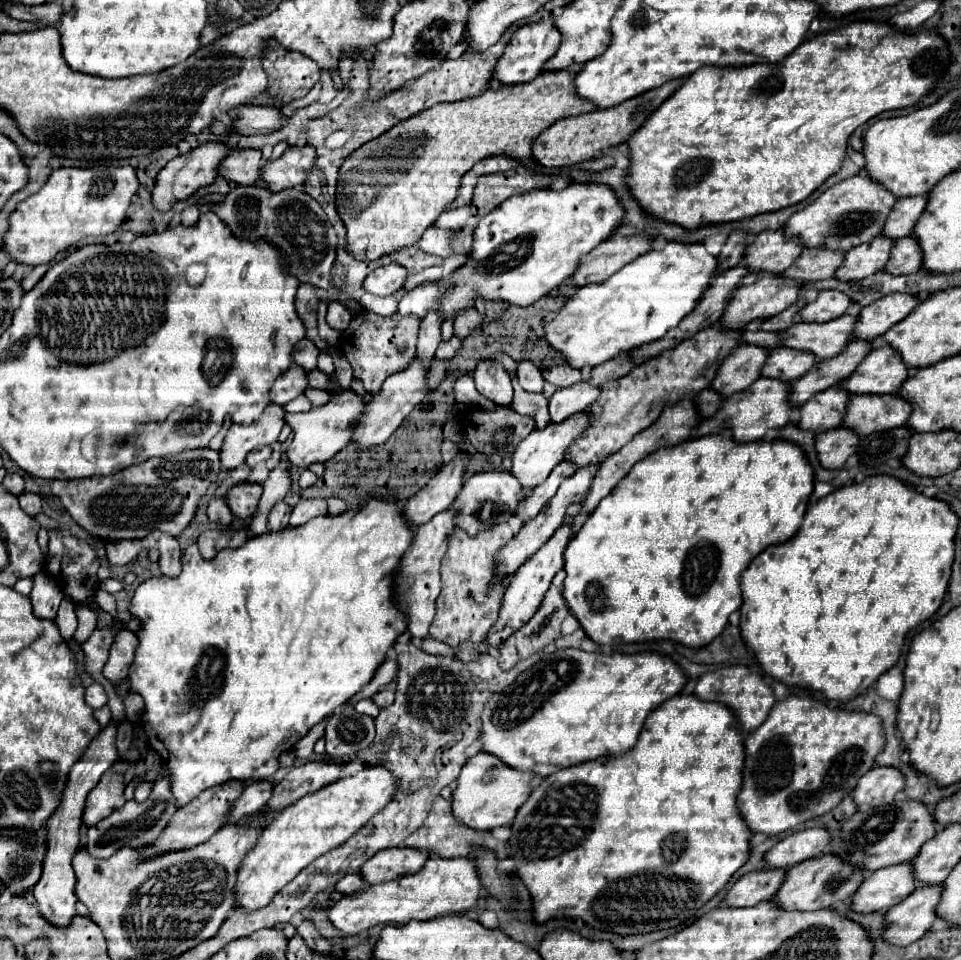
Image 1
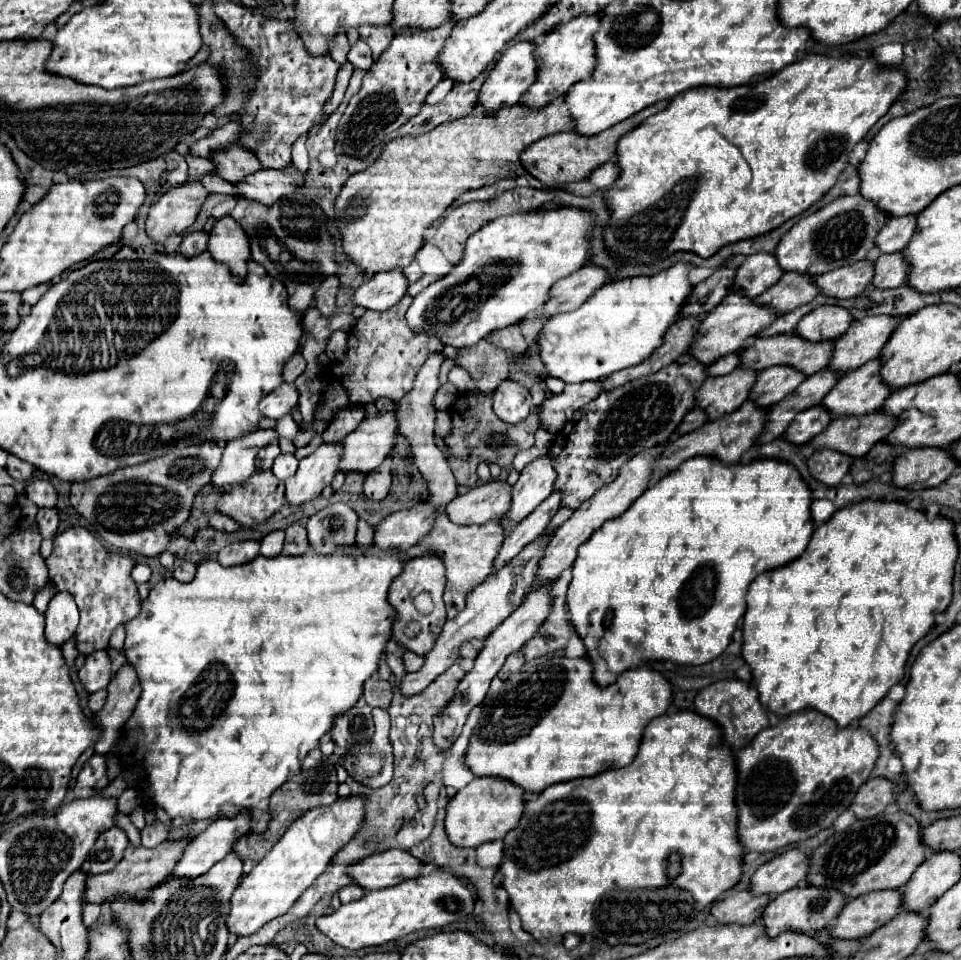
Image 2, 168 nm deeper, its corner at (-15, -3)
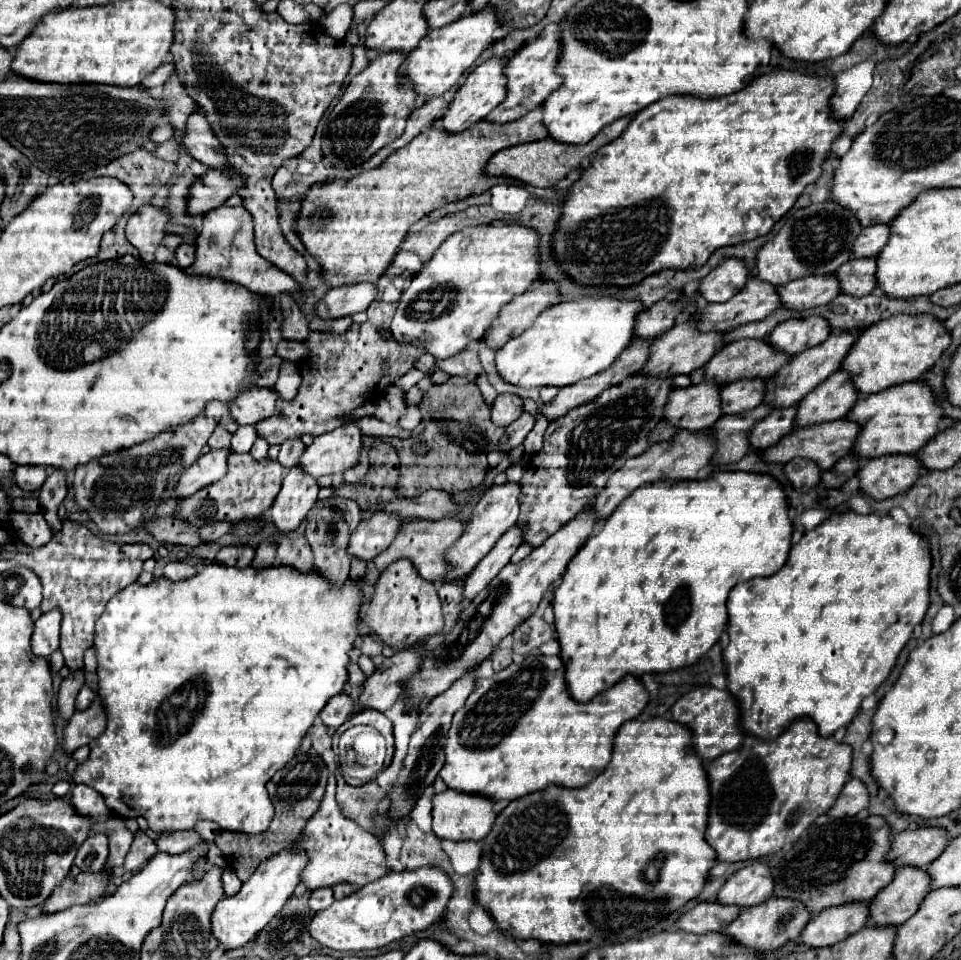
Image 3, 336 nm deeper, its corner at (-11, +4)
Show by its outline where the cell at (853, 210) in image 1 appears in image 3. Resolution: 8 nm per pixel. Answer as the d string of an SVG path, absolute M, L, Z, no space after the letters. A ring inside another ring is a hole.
M828 199L824 203L810 203L808 207L794 211L778 235L760 247L756 275L772 285L786 285L798 277L834 273L840 265L852 259L852 245L862 229L858 217L852 217L852 211L836 205L836 201Z

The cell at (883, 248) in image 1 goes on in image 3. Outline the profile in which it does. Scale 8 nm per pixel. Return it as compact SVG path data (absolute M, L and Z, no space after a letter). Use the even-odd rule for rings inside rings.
M834 273L824 277L802 277L790 281L788 285L780 285L778 293L782 303L790 309L810 309L818 305L826 305L832 297L840 295L840 281Z

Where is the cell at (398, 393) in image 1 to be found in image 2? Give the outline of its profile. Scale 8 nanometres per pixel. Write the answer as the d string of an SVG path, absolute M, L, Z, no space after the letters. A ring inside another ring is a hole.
M380 412L378 416L368 416L364 418L356 430L352 430L340 444L342 444L342 454L340 454L340 464L338 470L348 474L348 472L362 472L370 474L374 472L386 458L386 454L392 450L394 440L396 440L396 412Z

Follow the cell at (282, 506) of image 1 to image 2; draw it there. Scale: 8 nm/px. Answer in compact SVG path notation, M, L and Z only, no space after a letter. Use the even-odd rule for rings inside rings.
M292 524L286 528L286 542L284 542L284 556L302 556L308 552L308 538L306 528L302 524Z

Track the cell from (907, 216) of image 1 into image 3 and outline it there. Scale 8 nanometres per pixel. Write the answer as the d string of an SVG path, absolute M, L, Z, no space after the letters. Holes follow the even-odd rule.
M868 225L854 241L854 257L876 257L890 237L890 225Z

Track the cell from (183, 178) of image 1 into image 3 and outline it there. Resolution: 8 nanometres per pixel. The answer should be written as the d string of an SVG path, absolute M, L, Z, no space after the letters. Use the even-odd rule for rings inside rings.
M142 205L130 217L126 225L128 241L138 247L140 253L154 253L154 249L168 235L166 225L170 223L170 211L156 205Z

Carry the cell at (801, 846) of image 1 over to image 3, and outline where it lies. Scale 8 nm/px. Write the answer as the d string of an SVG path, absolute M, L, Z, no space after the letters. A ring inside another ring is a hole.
M754 861L736 871L720 889L718 901L728 905L758 905L772 897L772 867L764 861Z

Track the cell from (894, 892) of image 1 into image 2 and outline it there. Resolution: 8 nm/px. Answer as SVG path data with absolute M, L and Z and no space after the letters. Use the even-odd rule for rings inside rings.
M896 890L896 892L870 892L868 896L848 900L844 904L844 908L840 910L840 916L828 926L830 936L840 938L840 940L848 940L848 938L858 940L858 938L872 934L876 928L884 926L888 920L892 920L894 916L900 914L900 908L896 908L896 894L900 894L900 890Z

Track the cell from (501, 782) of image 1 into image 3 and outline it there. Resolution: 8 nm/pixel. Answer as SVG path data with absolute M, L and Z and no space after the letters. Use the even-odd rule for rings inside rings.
M446 789L444 793L438 793L434 797L434 821L432 829L440 839L450 841L482 841L488 835L488 829L492 829L498 813L494 811L494 801L488 801L488 797L472 797L470 793L456 793L456 789Z

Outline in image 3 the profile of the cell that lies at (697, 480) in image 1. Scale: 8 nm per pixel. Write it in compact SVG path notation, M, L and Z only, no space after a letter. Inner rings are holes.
M718 471L716 475L702 479L702 481L676 481L676 485L668 485L668 481L660 481L660 485L644 485L636 489L628 499L624 499L616 511L606 519L600 533L592 535L580 551L572 557L572 561L566 567L566 573L562 575L562 583L554 591L554 625L558 631L558 641L562 647L562 659L566 663L566 677L568 677L568 689L570 695L576 701L588 701L600 691L608 689L610 685L618 683L624 675L642 675L642 673L656 673L656 671L672 671L682 669L692 663L696 663L704 653L708 653L714 643L720 639L726 623L728 623L728 611L726 611L726 599L730 589L736 583L750 581L754 577L768 577L782 569L782 565L788 559L788 553L792 549L792 519L790 519L790 505L784 493L782 483L768 475L768 473L746 473L746 471Z

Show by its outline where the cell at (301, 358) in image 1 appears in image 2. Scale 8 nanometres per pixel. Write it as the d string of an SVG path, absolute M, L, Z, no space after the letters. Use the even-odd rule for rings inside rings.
M296 352L292 358L288 358L288 362L282 368L282 378L284 382L294 382L306 368L306 360L302 358L300 352Z

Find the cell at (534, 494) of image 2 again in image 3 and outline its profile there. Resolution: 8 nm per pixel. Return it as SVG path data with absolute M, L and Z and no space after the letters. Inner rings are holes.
M506 481L504 485L492 485L474 507L464 535L448 549L448 561L452 565L448 577L458 579L460 575L470 573L478 565L478 561L494 547L494 543L518 521L520 515L518 509L520 509L520 483Z

